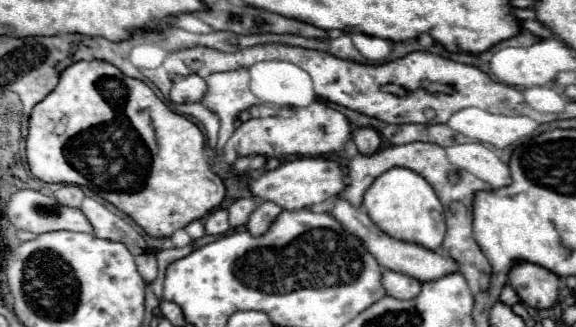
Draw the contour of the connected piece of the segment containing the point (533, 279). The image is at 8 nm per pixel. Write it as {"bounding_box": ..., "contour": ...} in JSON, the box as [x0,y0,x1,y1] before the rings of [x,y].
{"bounding_box":[508,263,560,309],"contour":[[[534,263],[514,265],[508,283],[518,293],[522,303],[534,309],[550,309],[560,295],[560,277]]]}

